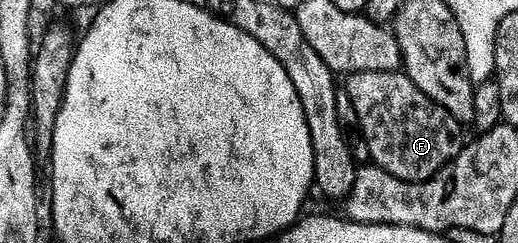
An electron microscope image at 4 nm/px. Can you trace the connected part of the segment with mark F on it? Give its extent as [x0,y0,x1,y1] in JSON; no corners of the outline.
[346,73,465,181]

